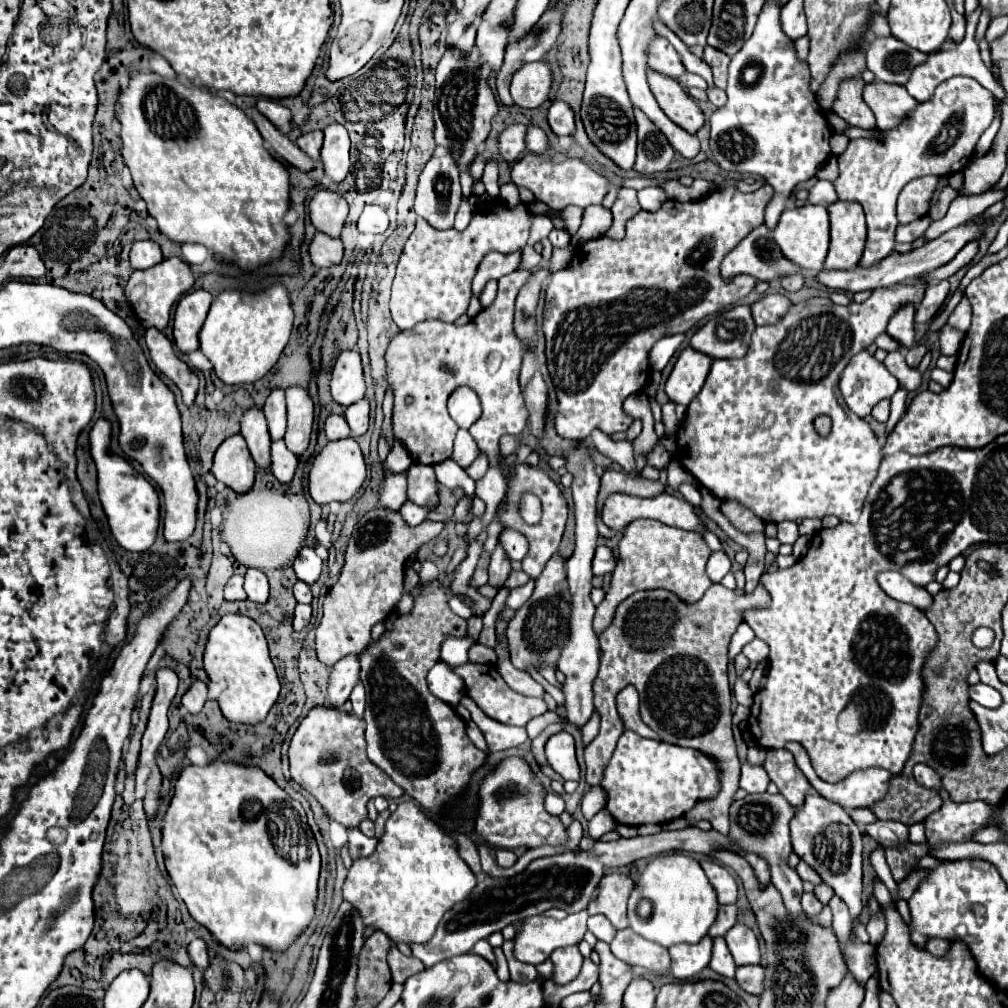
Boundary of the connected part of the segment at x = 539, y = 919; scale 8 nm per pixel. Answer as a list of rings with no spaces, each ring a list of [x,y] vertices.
[[[586,910],[578,914],[570,914],[564,920],[552,920],[544,916],[532,916],[522,922],[522,928],[516,932],[514,956],[520,962],[540,964],[544,962],[556,948],[572,946],[582,942],[586,932]]]

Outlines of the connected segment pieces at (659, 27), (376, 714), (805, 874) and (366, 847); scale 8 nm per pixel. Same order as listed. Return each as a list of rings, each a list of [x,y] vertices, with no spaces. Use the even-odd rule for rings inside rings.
[[[658,18],[654,20],[654,29],[658,35],[668,38],[670,44],[678,50],[678,54],[682,56],[682,62],[684,62],[684,66],[686,66],[688,72],[694,72],[694,74],[702,76],[702,78],[708,82],[710,88],[714,86],[714,82],[712,82],[712,70],[710,70],[710,66],[708,66],[702,58],[696,58],[696,56],[688,50],[688,46],[686,46],[686,44],[684,44],[672,30],[668,30]]]
[[[436,580],[436,582],[430,582],[428,586],[422,586],[424,588],[424,592],[416,598],[416,606],[414,606],[414,610],[412,610],[412,614],[406,614],[406,616],[398,616],[398,620],[394,622],[394,630],[392,632],[386,632],[378,642],[374,642],[374,646],[370,646],[370,648],[366,648],[364,652],[362,652],[362,656],[360,656],[360,662],[362,662],[362,670],[360,670],[360,680],[362,680],[362,684],[364,684],[364,688],[366,688],[366,712],[364,712],[364,720],[366,720],[366,740],[368,740],[368,758],[376,764],[376,766],[380,766],[408,796],[412,796],[414,800],[418,800],[424,808],[428,808],[428,810],[434,810],[434,812],[440,812],[442,810],[442,806],[444,804],[448,804],[448,802],[452,802],[464,788],[466,788],[466,784],[468,784],[468,780],[470,780],[470,774],[478,768],[478,766],[482,766],[484,764],[484,758],[486,758],[486,754],[482,752],[482,750],[478,750],[472,742],[470,742],[470,738],[466,736],[466,726],[464,726],[464,720],[454,712],[454,708],[450,706],[450,704],[444,704],[442,700],[438,700],[438,698],[434,698],[432,694],[430,694],[430,690],[428,690],[428,686],[426,686],[426,674],[428,674],[428,670],[440,660],[440,644],[442,644],[442,640],[444,640],[444,636],[448,634],[448,632],[454,632],[456,630],[456,622],[466,622],[464,618],[460,618],[460,616],[456,616],[456,614],[450,614],[448,612],[448,608],[446,608],[446,596],[444,596],[444,592],[442,592],[442,598],[440,598],[440,582]]]
[[[798,862],[798,866],[796,866],[796,872],[798,872],[798,876],[802,878],[802,880],[810,880],[810,882],[814,882],[814,884],[820,884],[820,876],[816,874],[816,870],[812,870],[806,862]]]
[[[350,828],[350,830],[348,830],[348,850],[350,850],[352,860],[370,856],[370,854],[376,850],[376,844],[378,844],[376,838],[364,836],[358,828]]]

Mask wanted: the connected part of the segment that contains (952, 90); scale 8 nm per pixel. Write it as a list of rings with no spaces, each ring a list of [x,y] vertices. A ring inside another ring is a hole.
[[[956,76],[950,78],[948,82],[942,82],[936,88],[936,94],[932,96],[932,102],[922,102],[918,104],[916,110],[912,110],[898,128],[892,128],[884,132],[884,140],[876,142],[872,138],[858,138],[850,140],[846,152],[838,156],[840,164],[840,176],[834,182],[838,198],[840,200],[852,200],[860,202],[864,212],[866,212],[866,224],[868,224],[868,240],[866,240],[866,250],[860,260],[862,266],[872,266],[880,258],[886,258],[894,250],[894,230],[898,226],[896,218],[896,198],[900,190],[904,188],[906,182],[920,178],[920,176],[950,176],[960,170],[972,160],[974,156],[974,146],[982,132],[992,124],[994,120],[994,94],[980,86],[976,80],[966,78],[966,76]]]

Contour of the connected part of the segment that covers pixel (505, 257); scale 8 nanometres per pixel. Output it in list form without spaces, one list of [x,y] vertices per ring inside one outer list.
[[[492,252],[492,254],[486,254],[484,258],[484,264],[480,264],[480,270],[476,272],[476,280],[472,282],[472,292],[476,298],[480,298],[486,282],[490,280],[498,280],[502,278],[504,274],[510,274],[518,268],[520,264],[520,252],[516,254],[500,254],[500,252]]]

